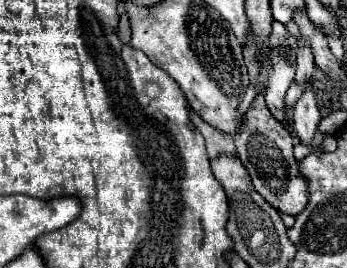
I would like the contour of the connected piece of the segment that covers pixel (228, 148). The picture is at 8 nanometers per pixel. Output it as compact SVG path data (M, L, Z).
M188 107L188 115L190 115L190 121L192 121L192 125L196 127L196 131L202 133L210 157L216 157L216 155L220 155L220 153L236 153L236 147L234 147L232 137L226 137L226 135L222 135L220 131L216 131L212 125L204 123L204 119L200 119L200 115L196 115L196 113L192 111L192 107Z

